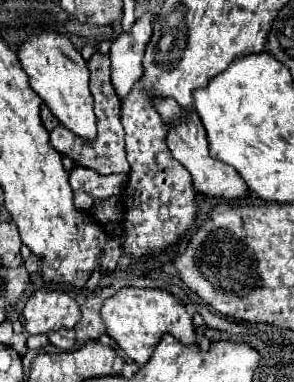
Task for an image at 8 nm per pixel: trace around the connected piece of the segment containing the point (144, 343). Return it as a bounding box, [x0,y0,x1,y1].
[102,287,194,365]

